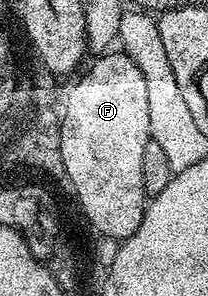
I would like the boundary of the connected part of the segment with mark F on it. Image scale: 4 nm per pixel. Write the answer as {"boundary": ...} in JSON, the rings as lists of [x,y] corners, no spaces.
{"boundary":[[[106,52],[96,59],[97,62],[89,71],[85,78],[81,78],[73,87],[68,87],[69,99],[67,100],[67,110],[69,115],[63,120],[62,134],[62,158],[63,168],[66,169],[67,176],[71,176],[71,184],[77,185],[79,191],[79,200],[85,202],[87,216],[84,221],[94,226],[101,233],[102,239],[106,238],[130,238],[139,228],[139,224],[145,215],[147,205],[147,195],[143,188],[143,148],[147,148],[150,142],[149,121],[147,120],[147,80],[143,80],[143,72],[129,59],[123,52]]]}

